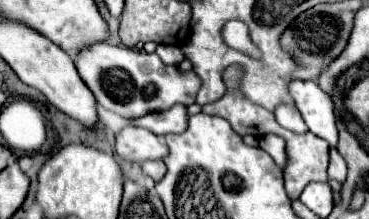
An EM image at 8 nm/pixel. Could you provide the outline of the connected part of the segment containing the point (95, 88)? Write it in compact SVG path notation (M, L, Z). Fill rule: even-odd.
M105 42L79 50L75 68L97 102L127 120L145 116L149 112L169 110L175 104L189 106L195 102L197 88L201 86L193 72L179 72L175 66L165 66L157 54L147 54L125 46L111 46Z

